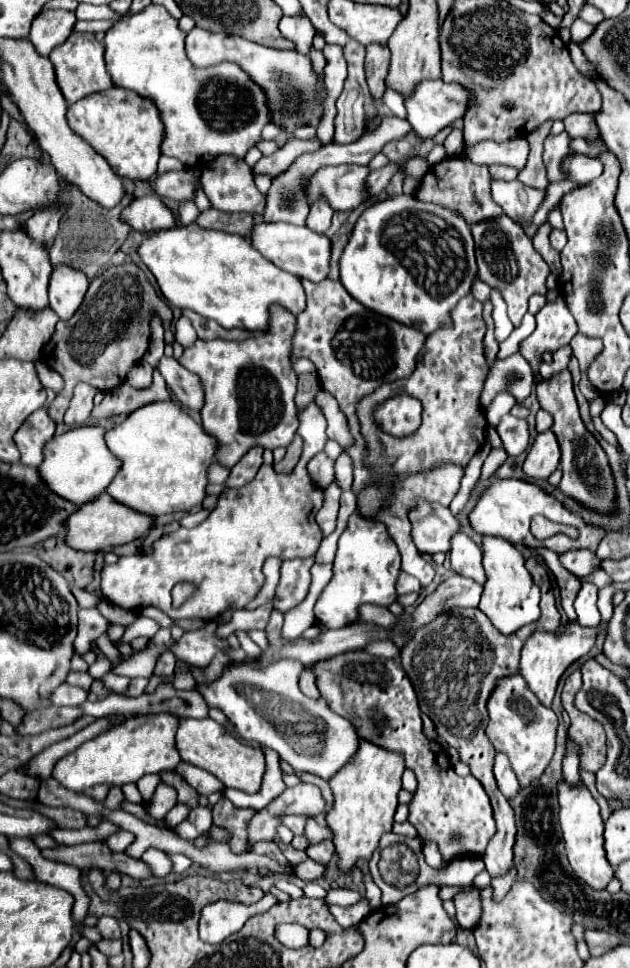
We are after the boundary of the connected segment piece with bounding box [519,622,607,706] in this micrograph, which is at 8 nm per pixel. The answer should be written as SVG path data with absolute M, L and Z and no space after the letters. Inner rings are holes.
M565 622L559 626L559 630L555 632L547 632L547 630L535 630L529 640L523 646L521 652L521 676L527 680L529 688L537 694L537 698L545 704L551 706L551 700L555 696L557 690L557 682L561 678L561 674L569 668L571 662L575 662L577 658L585 656L593 646L595 640L601 632L607 632L607 622L601 622L595 628L583 628L577 622Z

